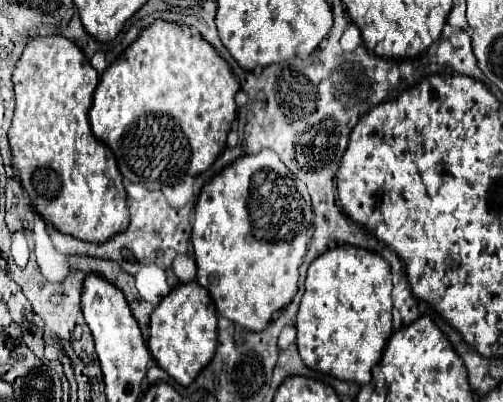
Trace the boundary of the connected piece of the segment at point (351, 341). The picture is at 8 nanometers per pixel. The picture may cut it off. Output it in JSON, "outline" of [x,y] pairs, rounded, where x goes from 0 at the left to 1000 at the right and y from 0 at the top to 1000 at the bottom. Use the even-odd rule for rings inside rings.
{"outline":[[[674,609],[638,629],[610,674],[606,729],[590,774],[590,863],[602,903],[618,918],[654,928],[670,943],[734,953],[738,923],[753,903],[761,863],[781,828],[777,808],[777,659],[750,629],[710,619],[706,609]]]}

